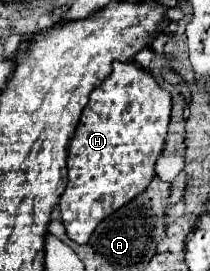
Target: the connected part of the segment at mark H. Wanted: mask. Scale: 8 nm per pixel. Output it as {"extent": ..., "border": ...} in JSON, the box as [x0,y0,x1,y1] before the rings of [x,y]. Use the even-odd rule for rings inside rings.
{"extent":[59,61,171,245],"border":[[[119,61],[113,63],[113,73],[91,93],[89,103],[81,113],[81,121],[67,149],[69,183],[65,193],[61,195],[59,209],[67,237],[71,241],[79,245],[87,243],[95,227],[105,217],[109,217],[111,213],[133,201],[137,193],[143,193],[143,189],[147,189],[147,185],[155,175],[153,173],[155,161],[165,145],[169,113],[171,113],[171,95],[157,85],[151,73],[137,67],[135,63],[119,63]]]}

